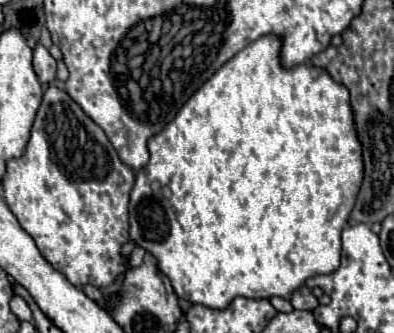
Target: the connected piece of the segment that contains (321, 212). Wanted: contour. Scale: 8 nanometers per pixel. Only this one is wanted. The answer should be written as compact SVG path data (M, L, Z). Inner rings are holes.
M262 35L260 39L256 39L254 43L250 43L248 47L244 47L238 55L234 55L226 65L222 65L222 67L214 73L214 77L210 77L210 79L186 101L186 105L176 113L174 121L170 121L170 125L166 125L166 129L162 129L162 133L154 135L154 137L148 141L150 161L148 161L146 167L142 167L142 169L136 173L136 185L134 185L132 193L130 193L130 239L136 241L136 245L144 247L146 251L150 251L150 253L158 259L160 269L168 275L168 279L170 279L170 283L172 283L176 295L182 297L182 299L186 299L186 301L190 301L190 303L202 303L202 305L212 307L212 309L226 309L226 307L232 303L232 299L238 297L238 295L242 295L242 297L252 297L252 299L268 299L268 297L278 295L278 297L288 299L288 297L292 295L292 291L298 289L298 287L302 287L308 277L332 273L332 271L340 265L340 233L342 233L342 229L346 227L348 215L350 215L350 211L352 211L352 207L354 207L354 201L356 201L356 195L358 195L358 189L360 189L362 177L364 177L362 145L358 145L358 133L356 133L356 129L354 129L354 113L352 113L352 109L350 109L350 93L348 93L348 89L346 89L344 85L336 83L336 81L334 81L324 69L320 69L320 67L306 65L306 63L294 65L294 67L290 67L290 69L282 67L282 65L280 65L280 49L282 49L282 39L280 39L280 37L276 37L276 35ZM154 181L158 181L158 183L162 185L162 189L166 189L170 195L168 195L168 197L154 197Z

